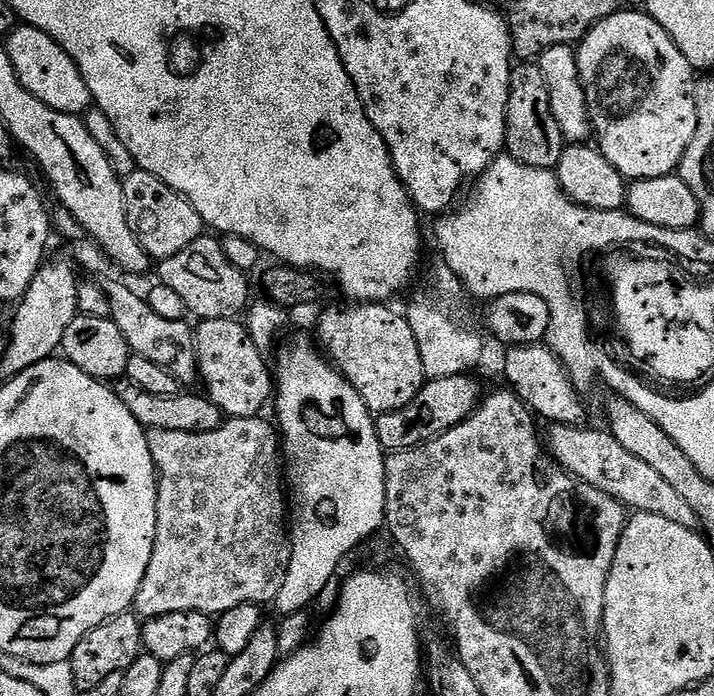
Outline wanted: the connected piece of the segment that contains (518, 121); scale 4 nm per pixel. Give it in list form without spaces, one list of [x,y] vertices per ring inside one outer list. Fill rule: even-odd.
[[[520,62],[513,67],[504,142],[507,155],[526,166],[555,169],[556,163],[562,158],[566,141],[550,110],[550,94],[546,90],[546,78],[542,78],[539,63]]]

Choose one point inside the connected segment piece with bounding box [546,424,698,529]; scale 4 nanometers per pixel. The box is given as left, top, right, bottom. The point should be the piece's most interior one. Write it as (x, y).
(597, 458)

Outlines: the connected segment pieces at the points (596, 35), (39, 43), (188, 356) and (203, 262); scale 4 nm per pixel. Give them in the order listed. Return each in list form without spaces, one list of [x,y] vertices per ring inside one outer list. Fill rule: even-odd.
[[[621,10],[610,18],[595,24],[580,39],[576,48],[576,61],[588,103],[588,117],[592,120],[594,144],[595,147],[599,148],[601,154],[608,159],[610,166],[617,168],[629,181],[673,175],[679,169],[682,158],[686,154],[686,146],[690,146],[690,138],[694,138],[694,130],[698,130],[698,110],[696,109],[696,81],[698,76],[690,66],[690,62],[686,62],[682,50],[678,50],[678,46],[674,46],[670,34],[666,34],[666,30],[662,30],[662,26],[658,26],[658,22],[653,16],[648,15],[647,11],[627,12],[627,10]]]
[[[21,23],[7,37],[6,47],[20,84],[26,86],[26,90],[30,90],[30,94],[34,94],[38,102],[46,102],[50,110],[58,110],[71,116],[80,116],[93,107],[94,101],[86,86],[86,78],[82,78],[74,58],[70,58],[70,54],[66,54],[66,50],[62,50],[62,46],[58,46],[58,42],[50,38],[50,34]]]
[[[120,280],[103,281],[106,298],[110,298],[110,318],[122,330],[122,338],[126,338],[129,349],[142,358],[150,358],[150,362],[162,366],[181,385],[192,386],[198,380],[196,371],[196,334],[193,325],[188,320],[170,322],[150,310],[147,299],[140,296],[132,288],[127,288]]]
[[[205,234],[190,242],[186,250],[178,250],[170,258],[159,261],[159,283],[170,286],[186,302],[189,313],[197,321],[226,318],[235,320],[249,307],[249,277],[238,270],[238,266],[226,262],[226,254],[222,254],[222,246],[215,235]]]

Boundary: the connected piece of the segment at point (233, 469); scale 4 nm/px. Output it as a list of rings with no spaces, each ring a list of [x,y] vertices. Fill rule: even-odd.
[[[263,415],[237,420],[228,418],[218,430],[210,430],[206,434],[147,429],[150,454],[156,467],[156,537],[154,538],[154,554],[150,554],[150,566],[146,566],[142,586],[138,586],[134,605],[137,616],[149,620],[158,618],[162,614],[204,612],[215,618],[226,610],[234,610],[234,606],[243,604],[267,606],[275,601],[278,590],[282,590],[282,582],[286,582],[292,541],[290,528],[286,523],[286,484],[282,479],[282,441],[278,435],[277,425],[271,419],[268,419],[269,421],[264,419]]]

